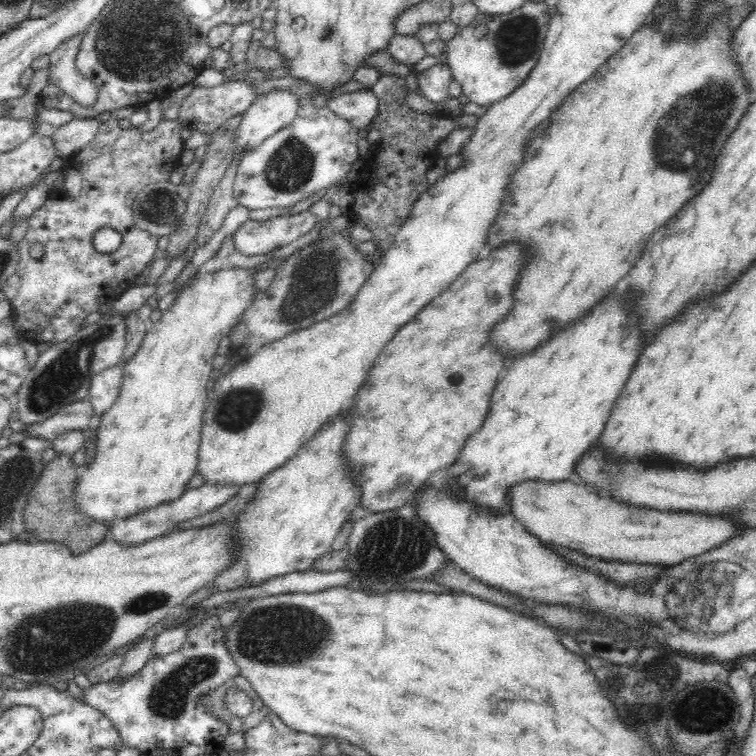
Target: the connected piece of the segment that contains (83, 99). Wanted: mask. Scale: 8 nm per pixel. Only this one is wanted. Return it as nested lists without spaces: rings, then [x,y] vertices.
[[[74,36],[49,54],[47,81],[49,92],[62,92],[82,106],[90,106],[96,100],[97,88],[79,74],[75,64],[81,38]]]

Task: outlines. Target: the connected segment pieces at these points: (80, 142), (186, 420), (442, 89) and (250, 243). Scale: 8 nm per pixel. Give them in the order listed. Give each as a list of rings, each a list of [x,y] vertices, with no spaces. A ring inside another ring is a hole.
[[[74,117],[70,122],[56,128],[52,141],[59,156],[65,159],[82,150],[94,140],[99,126],[100,123],[94,118]]]
[[[228,267],[202,274],[166,310],[161,311],[158,322],[148,324],[139,349],[121,364],[123,381],[118,401],[100,416],[96,456],[78,476],[74,501],[82,513],[109,524],[114,519],[171,501],[185,491],[185,482],[195,474],[207,402],[206,386],[211,379],[212,362],[218,354],[218,343],[237,328],[260,293],[254,273],[245,268]]]
[[[446,62],[434,64],[416,76],[417,88],[419,88],[421,96],[443,109],[444,100],[450,96],[448,84],[452,77]]]
[[[304,210],[293,215],[279,215],[264,221],[248,219],[230,234],[233,249],[240,254],[268,254],[282,248],[316,226],[316,217]]]

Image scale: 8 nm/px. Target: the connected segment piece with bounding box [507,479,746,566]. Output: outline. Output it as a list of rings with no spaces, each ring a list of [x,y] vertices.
[[[528,479],[514,483],[507,492],[509,512],[522,526],[544,544],[562,545],[580,551],[597,559],[608,561],[626,561],[636,563],[652,563],[658,565],[676,565],[683,560],[708,552],[732,538],[736,532],[746,529],[735,524],[731,518],[708,518],[702,514],[670,514],[656,512],[648,508],[634,508],[626,504],[618,504],[610,498],[600,498],[598,493],[584,485],[568,480],[542,481]]]

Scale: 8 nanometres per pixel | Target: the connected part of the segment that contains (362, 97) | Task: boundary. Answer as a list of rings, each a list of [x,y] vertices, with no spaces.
[[[372,88],[358,89],[322,101],[328,110],[348,120],[358,130],[370,124],[379,106]]]

